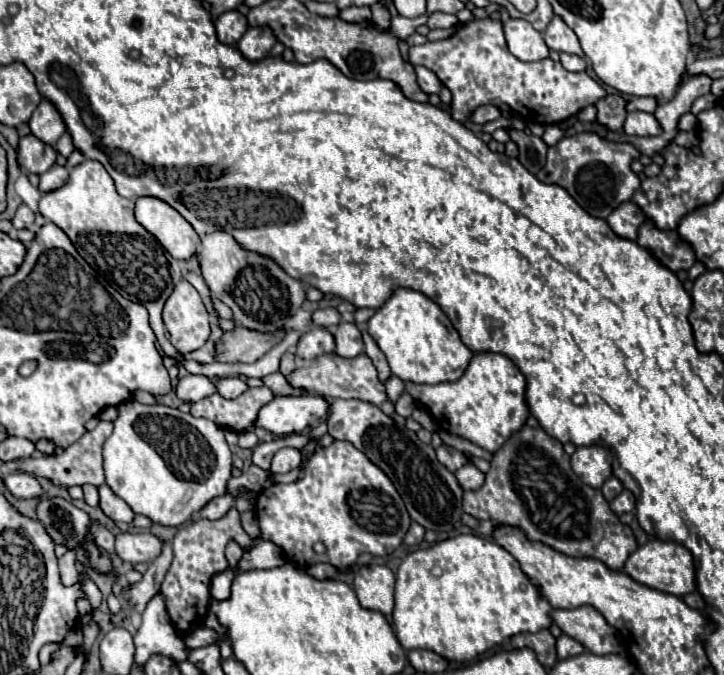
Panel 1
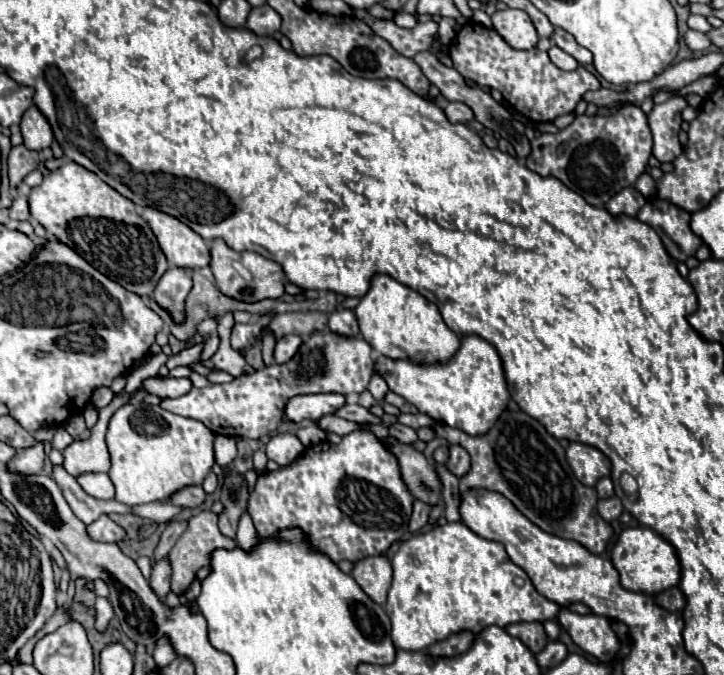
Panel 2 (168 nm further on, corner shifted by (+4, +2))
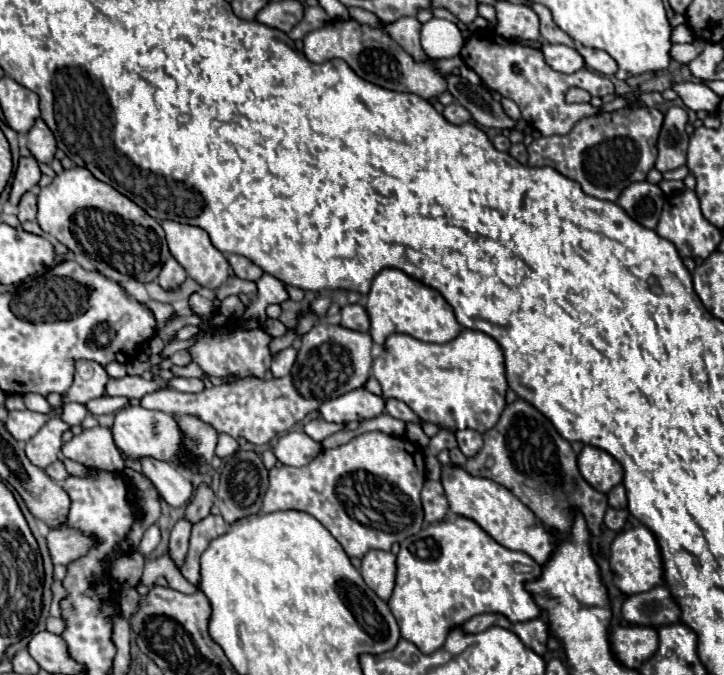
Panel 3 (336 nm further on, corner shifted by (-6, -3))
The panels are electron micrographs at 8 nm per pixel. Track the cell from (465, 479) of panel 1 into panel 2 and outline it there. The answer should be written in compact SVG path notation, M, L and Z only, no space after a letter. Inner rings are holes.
M450 445L450 459L448 459L446 467L456 477L462 477L464 473L468 473L468 469L470 469L470 455L468 455L468 451L464 447L460 447L460 445Z

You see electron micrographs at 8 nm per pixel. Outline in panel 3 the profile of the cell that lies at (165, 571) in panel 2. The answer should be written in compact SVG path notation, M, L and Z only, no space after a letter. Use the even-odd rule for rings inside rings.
M182 518L170 532L170 546L168 546L168 556L174 560L176 568L184 564L186 552L188 552L188 540L190 540L190 524Z

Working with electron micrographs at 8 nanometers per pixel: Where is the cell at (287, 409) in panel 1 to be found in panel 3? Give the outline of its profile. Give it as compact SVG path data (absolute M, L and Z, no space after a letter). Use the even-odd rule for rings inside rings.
M358 388L356 392L348 392L344 396L338 396L336 400L326 400L318 412L326 422L352 422L352 420L368 420L384 410L384 400L380 396L370 394L364 388Z

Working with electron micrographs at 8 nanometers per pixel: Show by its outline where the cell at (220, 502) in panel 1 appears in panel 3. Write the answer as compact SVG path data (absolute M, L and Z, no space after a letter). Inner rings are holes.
M140 460L140 466L148 480L156 486L160 498L170 506L182 508L192 500L194 486L184 470L160 460Z

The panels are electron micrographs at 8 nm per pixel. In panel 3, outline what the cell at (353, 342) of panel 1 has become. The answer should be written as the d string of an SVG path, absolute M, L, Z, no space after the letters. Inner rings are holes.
M348 304L340 310L340 314L342 314L340 326L348 328L348 330L356 330L356 332L368 332L370 330L368 314L360 304Z

